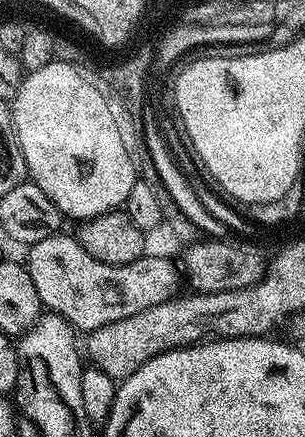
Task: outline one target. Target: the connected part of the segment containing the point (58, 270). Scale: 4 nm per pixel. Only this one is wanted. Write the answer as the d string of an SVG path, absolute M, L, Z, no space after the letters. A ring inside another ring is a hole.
M57 233L31 244L27 248L26 266L41 304L51 314L62 316L77 332L97 331L102 325L134 317L142 309L154 309L154 305L177 298L182 271L171 258L143 254L126 265L106 265L90 257L79 238L71 239L64 234Z

